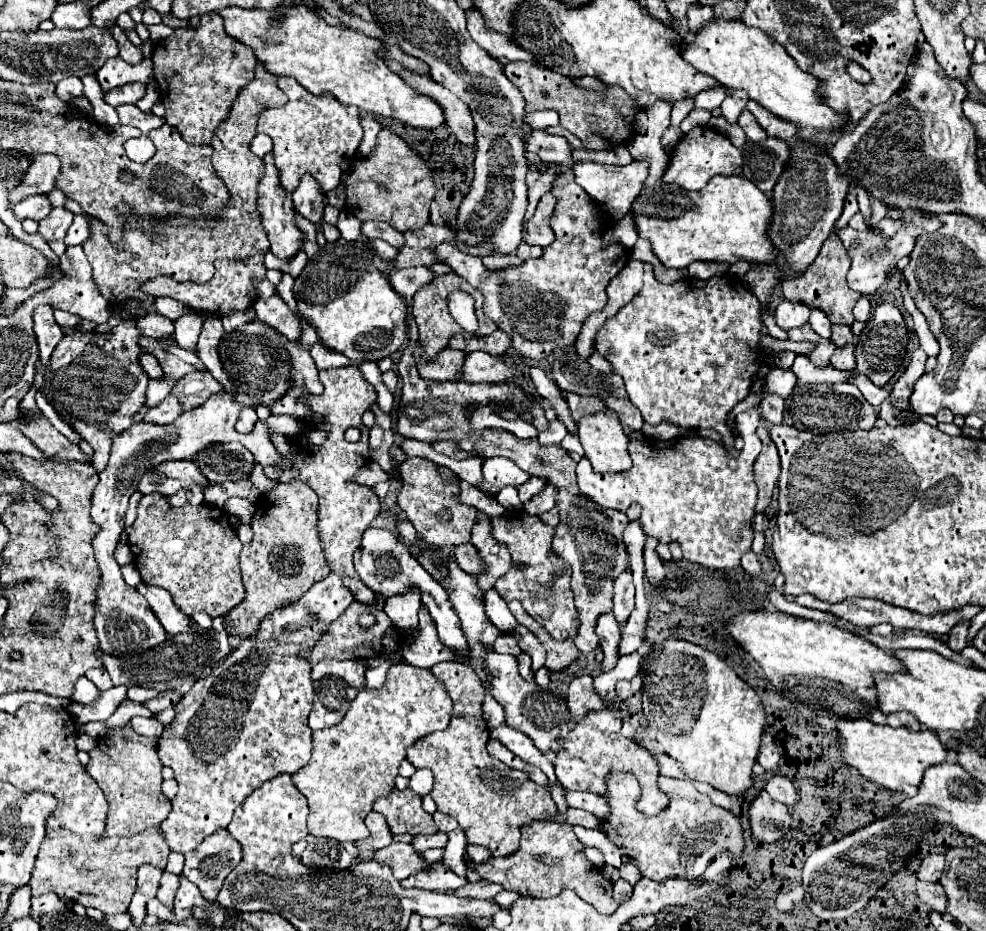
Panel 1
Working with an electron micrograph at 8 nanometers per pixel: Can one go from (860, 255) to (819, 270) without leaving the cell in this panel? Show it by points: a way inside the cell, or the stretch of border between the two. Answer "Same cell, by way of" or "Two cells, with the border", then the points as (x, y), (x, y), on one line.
Two cells, with the border (833, 232), (841, 239), (843, 246), (847, 249), (849, 258), (851, 258), (852, 264), (848, 275), (846, 275), (849, 288), (860, 292), (862, 295)

